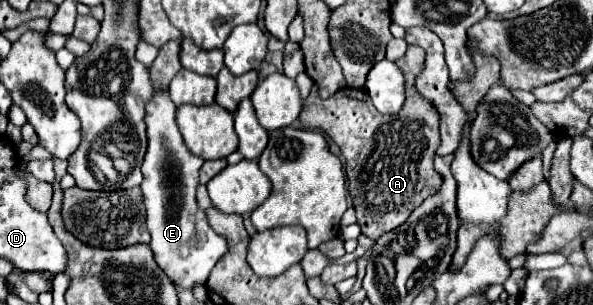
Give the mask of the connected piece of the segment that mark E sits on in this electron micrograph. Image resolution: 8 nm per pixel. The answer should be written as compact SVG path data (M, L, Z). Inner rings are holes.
M151 82L153 96L147 102L145 124L149 148L143 172L143 198L147 208L147 230L151 234L151 250L159 268L171 278L173 284L183 288L193 288L197 284L205 286L211 268L227 252L227 242L221 238L207 222L203 210L199 210L195 200L195 190L199 186L199 168L203 158L189 152L183 142L183 136L175 124L175 104L169 98L169 90L163 90L159 84Z

